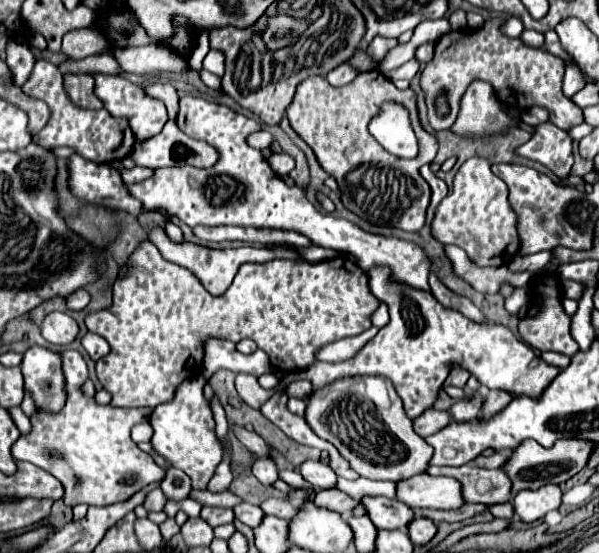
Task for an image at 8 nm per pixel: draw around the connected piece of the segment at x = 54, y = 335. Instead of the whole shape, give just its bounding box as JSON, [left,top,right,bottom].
[43,312,79,344]

